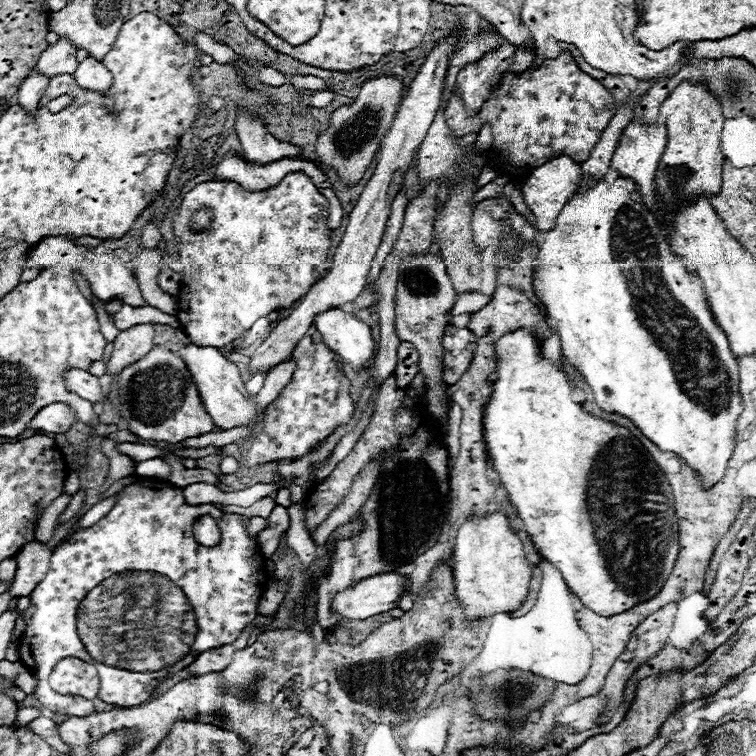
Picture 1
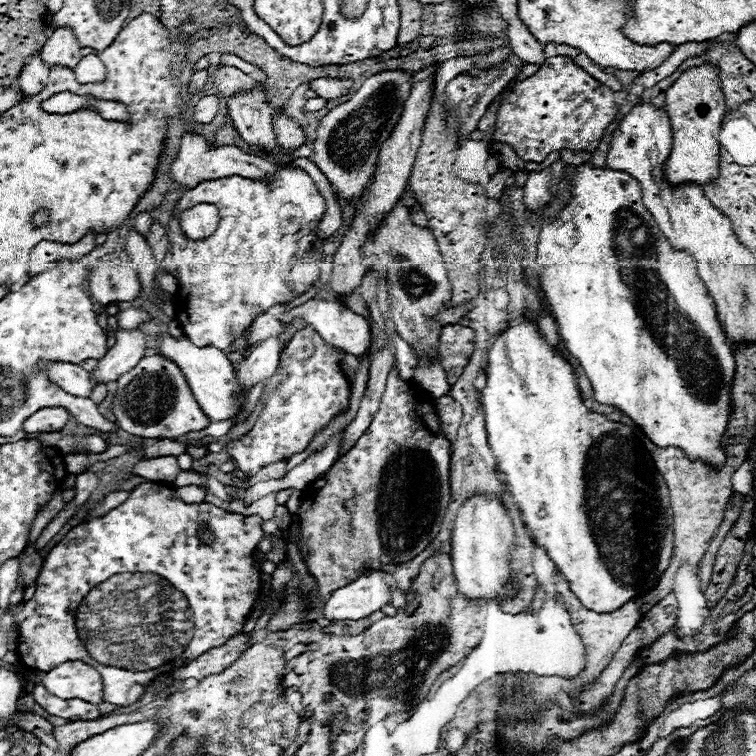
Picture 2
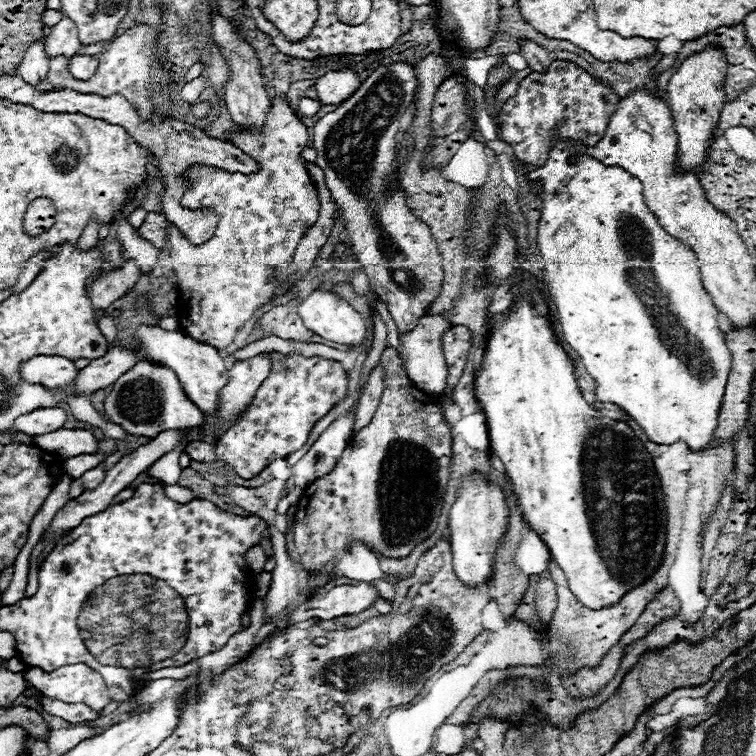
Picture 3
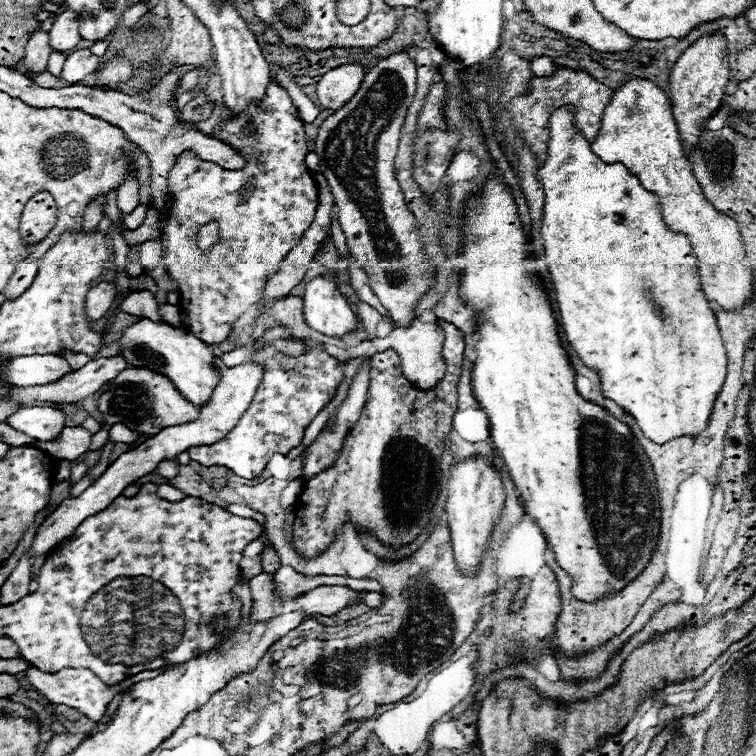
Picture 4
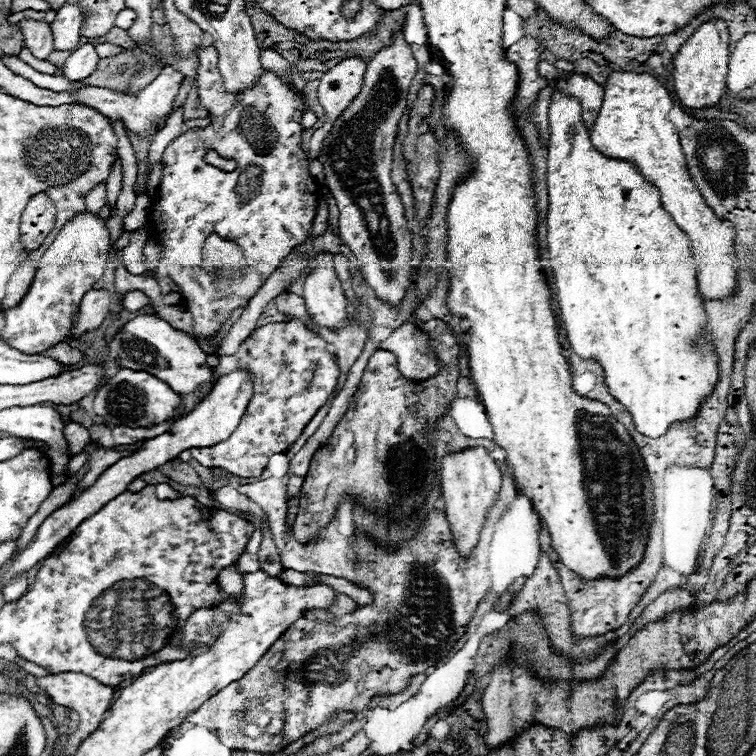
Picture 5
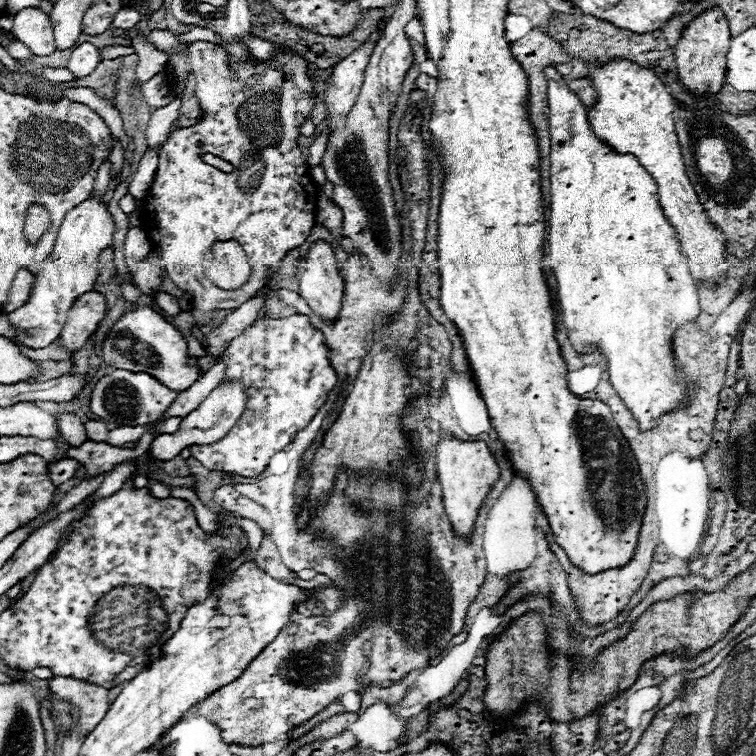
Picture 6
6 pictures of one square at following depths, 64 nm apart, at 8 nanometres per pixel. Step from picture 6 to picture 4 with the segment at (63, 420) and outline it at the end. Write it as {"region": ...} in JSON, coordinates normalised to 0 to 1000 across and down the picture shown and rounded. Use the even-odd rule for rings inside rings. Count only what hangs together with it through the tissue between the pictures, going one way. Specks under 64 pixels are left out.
{"region":[[[106,563],[101,566],[85,566],[82,574],[63,587],[63,598],[82,608],[101,608],[106,601],[114,601],[119,595],[122,574]]]}

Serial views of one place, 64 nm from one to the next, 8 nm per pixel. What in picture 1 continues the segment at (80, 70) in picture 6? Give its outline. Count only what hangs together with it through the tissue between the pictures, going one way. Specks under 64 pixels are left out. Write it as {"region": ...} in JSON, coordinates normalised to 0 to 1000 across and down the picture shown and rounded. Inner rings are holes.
{"region":[[[119,74],[103,85],[98,103],[101,103],[103,114],[114,116],[114,119],[140,122],[148,114],[148,98],[143,95],[143,90],[135,82],[122,79]]]}

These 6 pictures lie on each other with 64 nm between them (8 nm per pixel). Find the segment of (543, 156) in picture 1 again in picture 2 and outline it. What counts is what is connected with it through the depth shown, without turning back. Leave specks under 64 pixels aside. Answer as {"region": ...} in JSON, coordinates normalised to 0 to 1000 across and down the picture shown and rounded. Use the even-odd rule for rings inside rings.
{"region":[[[754,74],[722,77],[709,98],[672,111],[661,127],[653,185],[672,190],[693,214],[714,217],[728,201],[743,196],[757,201],[786,198],[796,185],[799,172],[817,151],[812,122],[799,116],[791,106],[783,106],[783,101],[765,90]]]}

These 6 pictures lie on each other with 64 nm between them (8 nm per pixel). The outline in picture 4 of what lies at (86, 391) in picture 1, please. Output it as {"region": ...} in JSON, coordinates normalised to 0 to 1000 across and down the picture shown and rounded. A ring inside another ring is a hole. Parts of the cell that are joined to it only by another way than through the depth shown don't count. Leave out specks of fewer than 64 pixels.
{"region":[[[71,468],[26,471],[19,474],[13,481],[3,484],[3,497],[21,511],[69,508],[93,492],[93,481],[82,471]]]}

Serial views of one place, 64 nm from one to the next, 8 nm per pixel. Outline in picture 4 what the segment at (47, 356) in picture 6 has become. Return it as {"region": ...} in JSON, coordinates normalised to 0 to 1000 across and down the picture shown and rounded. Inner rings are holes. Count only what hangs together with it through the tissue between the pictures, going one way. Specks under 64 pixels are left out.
{"region":[[[85,466],[82,468],[87,476],[90,476],[90,481],[95,484],[95,489],[106,489],[111,481],[116,481],[116,471],[111,471],[111,468],[95,468],[95,466]]]}

